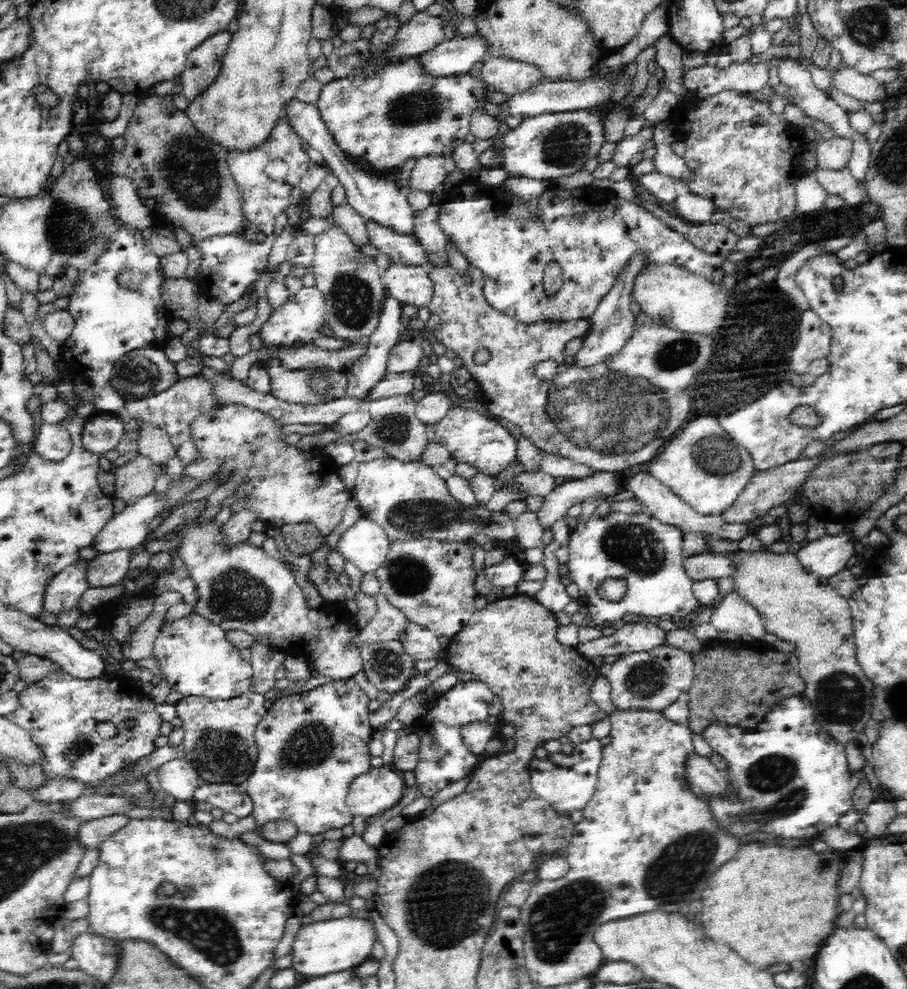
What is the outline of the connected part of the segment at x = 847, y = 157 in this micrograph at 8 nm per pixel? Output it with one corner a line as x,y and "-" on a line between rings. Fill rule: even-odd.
833,137
817,144
814,155
822,170
843,170
848,167
853,153
850,139

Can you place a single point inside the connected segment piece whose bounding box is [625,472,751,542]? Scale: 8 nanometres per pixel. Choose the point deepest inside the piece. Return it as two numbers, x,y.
659,501

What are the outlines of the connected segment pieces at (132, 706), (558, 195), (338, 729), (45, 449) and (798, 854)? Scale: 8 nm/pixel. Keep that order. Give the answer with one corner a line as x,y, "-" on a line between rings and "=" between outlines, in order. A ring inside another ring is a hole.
65,671
50,672
36,684
18,692
20,707
8,714
5,718
20,726
32,736
36,746
44,753
41,761
45,776
49,779
80,780
86,788
92,790
90,795
120,796
128,799
132,806
151,808
156,792
147,785
144,779
136,783
116,783
114,777
126,768
134,766
139,760
147,758
155,751
154,740
160,735
163,723
161,716
156,712
156,704
150,696
141,692
138,682
125,677
106,676
91,680
79,680
-
111,722
117,726
118,733
112,738
104,738
96,731
96,724
=
464,180
463,183
460,183
456,188
452,188
447,192
447,195
443,196
440,201
440,208
438,208
438,224
440,229
446,235
446,241
454,243
454,247
458,251
462,252
466,257
466,260
469,262
469,266
478,268
483,272
483,292
486,301
489,306
492,306
496,311
503,313
505,316
512,317
516,321
530,323
538,322
538,320
566,320
566,321
580,321
588,320
590,316
597,310
599,303
606,297
610,288
614,286
618,274
626,268
630,258
639,252
640,254
645,254
645,261
641,266
641,271
644,272
650,264
672,264
684,268
693,273
701,274
704,278
708,279
710,283
716,283
716,286
724,285
723,278
725,277
724,270
722,269
722,262
724,258
720,255
708,254
700,248
696,248
692,243
688,241
688,238
676,230
669,228
662,220
661,213
654,215
648,210
640,207
639,204
634,204
630,200
624,200
624,198
618,198
618,196
612,193
602,193
598,189
592,188
591,196
592,202
588,200
588,188
574,188
574,190
564,190
564,188
551,187
544,194
540,194
538,198
532,198
530,202
526,204
521,204
519,200
513,198
513,194
507,190
507,184
502,184
497,187
486,186
478,180
-
550,261
556,261
560,263
560,266
563,270
563,276
565,277
566,282
564,282
562,288
552,296
546,295
544,290
543,283
543,274
546,264
=
354,678
328,682
302,694
279,696
271,701
268,713
258,724
255,741
258,747
256,764
246,786
248,795
252,797
252,815
257,830
242,833
238,839
252,847
252,851
264,859
289,859
290,849
285,843
271,842
261,835
263,824
273,820
288,821
297,826
300,832
311,835
322,834
332,828
342,828
352,822
354,815
346,804
352,782
362,774
371,770
372,755
368,741
374,728
370,726
368,705
370,699
359,688
=
44,423
35,443
37,454
52,462
64,460
72,448
70,434
60,423
=
744,844
728,864
718,868
702,892
702,923
706,936
718,944
728,945
748,964
760,970
776,963
789,965
796,960
812,958
824,941
834,932
840,910
838,908
840,864
834,852
814,852
808,846
798,846
788,852
774,844

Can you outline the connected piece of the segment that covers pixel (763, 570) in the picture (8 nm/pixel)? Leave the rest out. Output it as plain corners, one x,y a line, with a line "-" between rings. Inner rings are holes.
739,549
729,554
729,558
732,558
736,594
758,611
766,632
776,635
779,640
792,642
796,647
799,674
805,681
805,692
802,696
812,704
816,721
832,739
843,745
856,741
858,734
868,727
868,722
872,719
875,685
865,677
860,664
857,664
848,599
838,595
838,591
828,583
827,578
808,573
794,553
774,553
767,549
744,552

